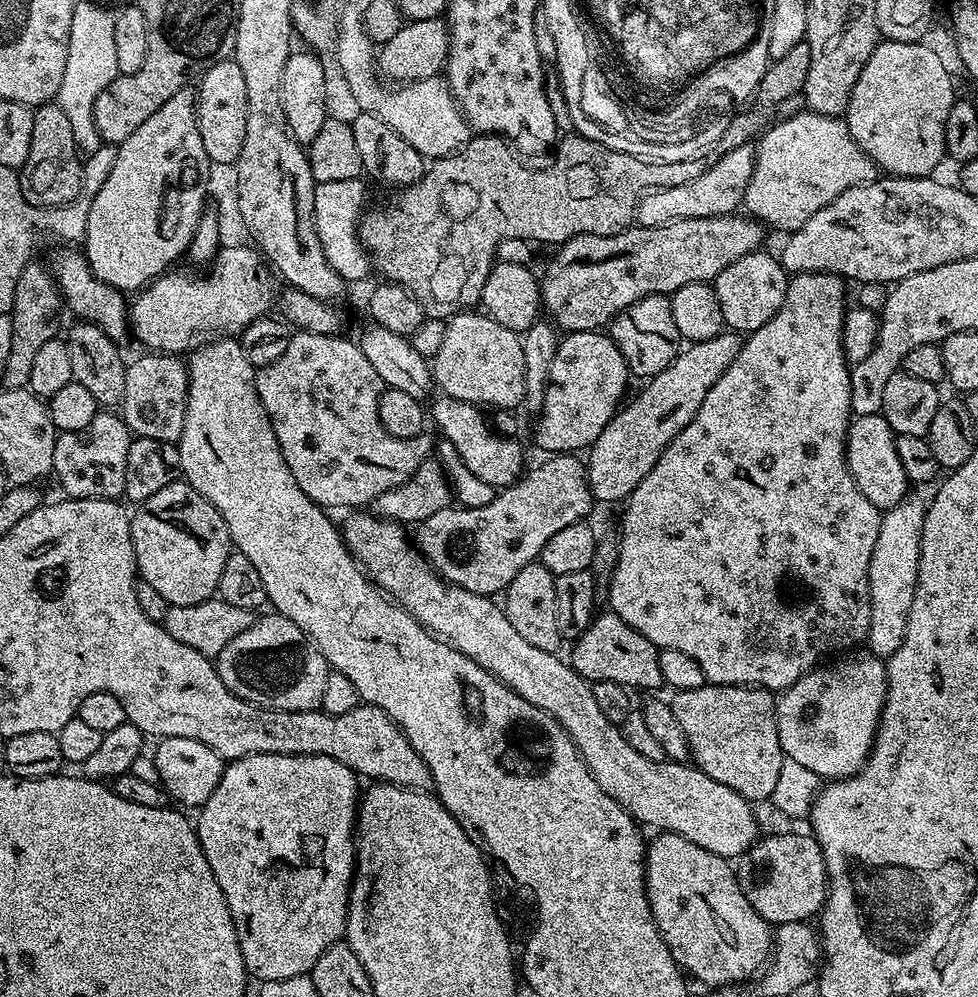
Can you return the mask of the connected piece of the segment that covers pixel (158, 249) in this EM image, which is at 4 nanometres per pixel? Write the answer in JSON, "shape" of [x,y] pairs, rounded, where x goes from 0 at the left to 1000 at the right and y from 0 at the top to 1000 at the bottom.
{"shape":[[[190,86],[182,90],[178,98],[166,102],[166,106],[162,106],[162,110],[157,110],[157,114],[133,134],[133,138],[119,145],[117,166],[112,175],[108,175],[108,183],[100,186],[95,192],[98,194],[93,194],[84,252],[96,276],[128,295],[138,294],[160,278],[169,276],[179,266],[176,264],[191,254],[202,231],[202,223],[210,215],[213,169],[215,161],[207,146],[207,134],[200,121],[200,93]]]}

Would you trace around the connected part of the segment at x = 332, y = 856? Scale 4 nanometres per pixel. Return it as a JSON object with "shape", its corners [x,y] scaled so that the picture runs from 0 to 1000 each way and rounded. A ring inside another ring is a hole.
{"shape":[[[256,756],[230,769],[219,796],[199,819],[200,839],[227,889],[241,930],[249,968],[263,984],[313,979],[329,956],[352,939],[356,898],[364,869],[364,815],[369,787],[364,775],[332,758]]]}

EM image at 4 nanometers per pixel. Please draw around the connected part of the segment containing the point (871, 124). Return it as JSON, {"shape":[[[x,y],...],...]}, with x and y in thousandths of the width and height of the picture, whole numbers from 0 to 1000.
{"shape":[[[901,39],[897,43],[894,54],[890,54],[890,62],[885,62],[885,66],[881,66],[881,74],[877,74],[877,82],[873,82],[873,90],[869,94],[869,102],[865,113],[865,123],[869,134],[873,138],[873,142],[877,142],[877,146],[888,157],[896,161],[897,170],[904,169],[909,178],[913,177],[949,177],[961,164],[961,159],[966,159],[965,150],[965,131],[967,130],[967,114],[971,114],[971,106],[979,100],[980,92],[973,89],[973,76],[969,73],[969,68],[965,65],[965,60],[953,48],[948,48],[948,43],[942,42],[914,42],[913,40]]]}

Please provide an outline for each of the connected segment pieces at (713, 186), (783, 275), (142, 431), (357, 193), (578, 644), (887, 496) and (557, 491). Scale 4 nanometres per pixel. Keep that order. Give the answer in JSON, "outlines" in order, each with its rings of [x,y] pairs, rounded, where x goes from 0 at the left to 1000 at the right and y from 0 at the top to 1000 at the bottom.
{"outlines":[[[[760,144],[746,150],[741,156],[732,156],[725,163],[724,170],[714,175],[714,179],[710,179],[710,183],[697,183],[697,187],[673,189],[653,198],[649,224],[667,229],[671,225],[682,225],[685,221],[693,221],[700,217],[752,214],[761,204],[763,187],[767,187],[772,165],[773,149],[769,144]]],[[[784,251],[768,253],[763,259],[755,259],[755,263],[746,263],[738,275],[730,282],[734,307],[738,307],[738,319],[741,330],[754,335],[774,333],[800,307],[806,290],[807,274],[802,272],[801,265],[792,256]]],[[[147,355],[129,368],[129,391],[127,400],[121,409],[125,420],[131,426],[131,432],[136,438],[148,437],[149,439],[164,440],[166,443],[180,445],[186,435],[186,427],[190,419],[190,403],[192,402],[192,367],[180,355]]],[[[365,179],[354,183],[329,183],[321,191],[321,227],[325,243],[333,255],[333,263],[354,283],[372,281],[378,274],[378,258],[372,252],[366,236],[366,226],[373,212],[371,180]]],[[[625,612],[615,613],[602,626],[600,632],[589,639],[584,647],[585,659],[583,665],[585,673],[590,674],[594,680],[608,684],[632,684],[637,690],[649,692],[649,690],[676,690],[680,689],[677,680],[677,671],[673,668],[673,656],[675,651],[665,644],[648,628],[640,628],[632,616]]],[[[900,413],[875,417],[867,427],[867,470],[881,495],[894,504],[894,508],[907,512],[918,508],[929,496],[930,483],[926,471],[922,471],[922,462],[916,450],[916,434]]],[[[564,455],[549,469],[541,468],[527,485],[508,492],[497,508],[459,508],[440,516],[440,520],[424,527],[423,545],[459,586],[506,599],[514,595],[534,568],[551,559],[554,548],[571,532],[600,523],[605,509],[598,462],[589,455]]]]}

